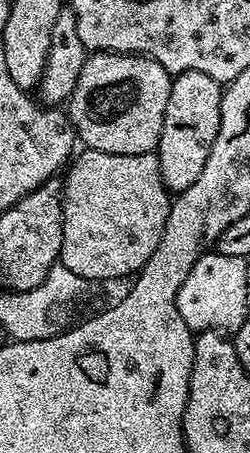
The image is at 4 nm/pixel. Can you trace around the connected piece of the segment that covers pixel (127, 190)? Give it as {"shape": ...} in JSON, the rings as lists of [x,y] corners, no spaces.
{"shape":[[[78,151],[64,173],[61,189],[61,264],[90,282],[132,277],[155,254],[167,226],[170,203],[171,193],[161,177],[156,151],[147,154]]]}

